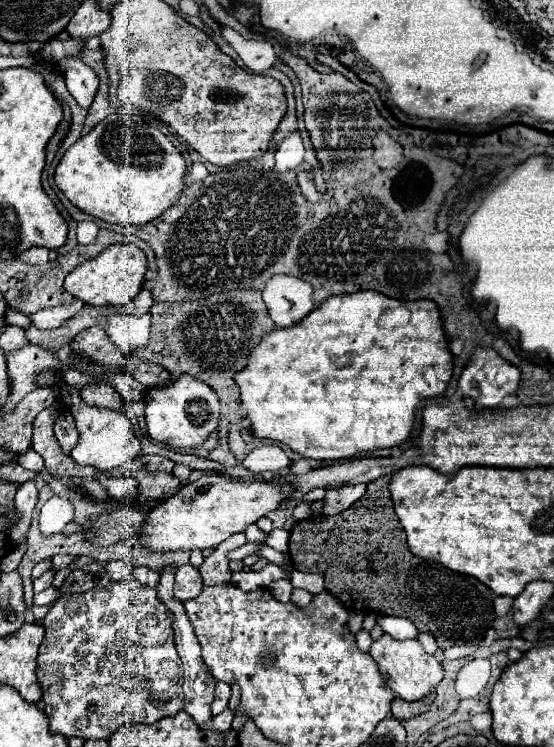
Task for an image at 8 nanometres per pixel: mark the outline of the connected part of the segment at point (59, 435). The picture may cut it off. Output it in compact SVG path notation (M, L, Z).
M60 413L54 421L54 435L60 441L62 449L66 453L70 453L76 447L76 441L78 441L78 431L76 431L76 425L74 425L74 417L68 415L68 413Z

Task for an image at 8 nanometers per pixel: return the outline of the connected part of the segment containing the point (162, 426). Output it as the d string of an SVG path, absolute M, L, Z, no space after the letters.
M180 375L180 379L174 379L164 387L150 387L144 407L148 435L170 447L200 447L218 427L218 415L216 393L200 379L192 379L192 375Z

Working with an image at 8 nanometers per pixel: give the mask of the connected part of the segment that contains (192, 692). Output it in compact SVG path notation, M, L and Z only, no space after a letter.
M164 567L160 571L160 583L156 587L156 593L158 593L158 599L166 605L166 609L172 613L174 621L172 621L172 627L174 627L174 641L176 641L176 649L178 649L178 655L182 659L182 667L184 667L184 711L196 719L196 723L204 723L208 721L212 715L210 715L210 703L214 701L214 685L216 685L216 679L212 677L212 673L208 671L208 667L204 667L204 661L202 661L202 655L200 655L200 643L196 643L196 635L192 631L192 623L184 611L184 605L174 597L174 567Z

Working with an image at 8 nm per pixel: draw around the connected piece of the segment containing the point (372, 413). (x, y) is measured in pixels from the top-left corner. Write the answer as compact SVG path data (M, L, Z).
M370 291L366 295L366 299L356 299L356 293L348 293L348 295L336 295L330 297L328 301L324 301L322 305L318 305L308 317L304 317L300 323L288 327L288 329L272 329L268 331L268 335L264 335L264 339L252 349L252 355L248 355L248 363L246 367L234 377L236 385L240 387L240 403L242 409L246 413L246 417L252 421L252 435L260 437L260 439L272 439L272 441L280 441L286 447L290 447L294 453L300 453L308 459L350 459L356 457L360 453L370 453L376 449L386 449L386 447L394 447L404 443L410 437L412 425L414 425L414 409L422 399L428 397L436 397L442 395L450 375L452 375L452 353L448 351L448 339L446 333L442 329L442 321L440 321L440 313L438 307L428 301L428 299L420 299L420 301L408 301L406 307L410 309L412 317L410 323L406 327L400 329L378 329L376 321L382 315L384 309L388 307L396 307L398 303L394 299L388 299L386 295L378 293L378 291Z

